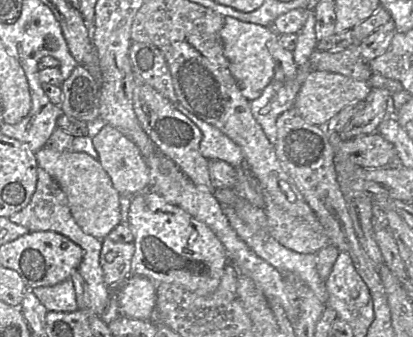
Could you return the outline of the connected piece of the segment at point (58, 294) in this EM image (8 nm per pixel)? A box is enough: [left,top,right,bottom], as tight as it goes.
[29,279,79,312]

